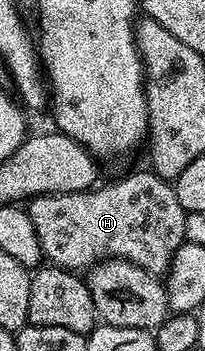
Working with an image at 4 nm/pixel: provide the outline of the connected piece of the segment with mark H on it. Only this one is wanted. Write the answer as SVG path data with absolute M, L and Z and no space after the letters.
M151 169L136 171L133 175L124 175L121 179L116 179L113 183L106 184L105 187L97 185L90 191L75 191L74 193L62 193L61 195L37 195L36 198L27 200L26 210L30 221L34 221L34 233L38 233L38 241L44 250L44 259L49 264L65 267L68 271L75 271L77 273L87 272L94 264L113 258L130 261L134 265L146 269L151 275L160 277L172 266L172 258L176 250L186 242L184 237L186 233L186 213L182 209L182 201L178 201L176 188L169 180L164 179Z

